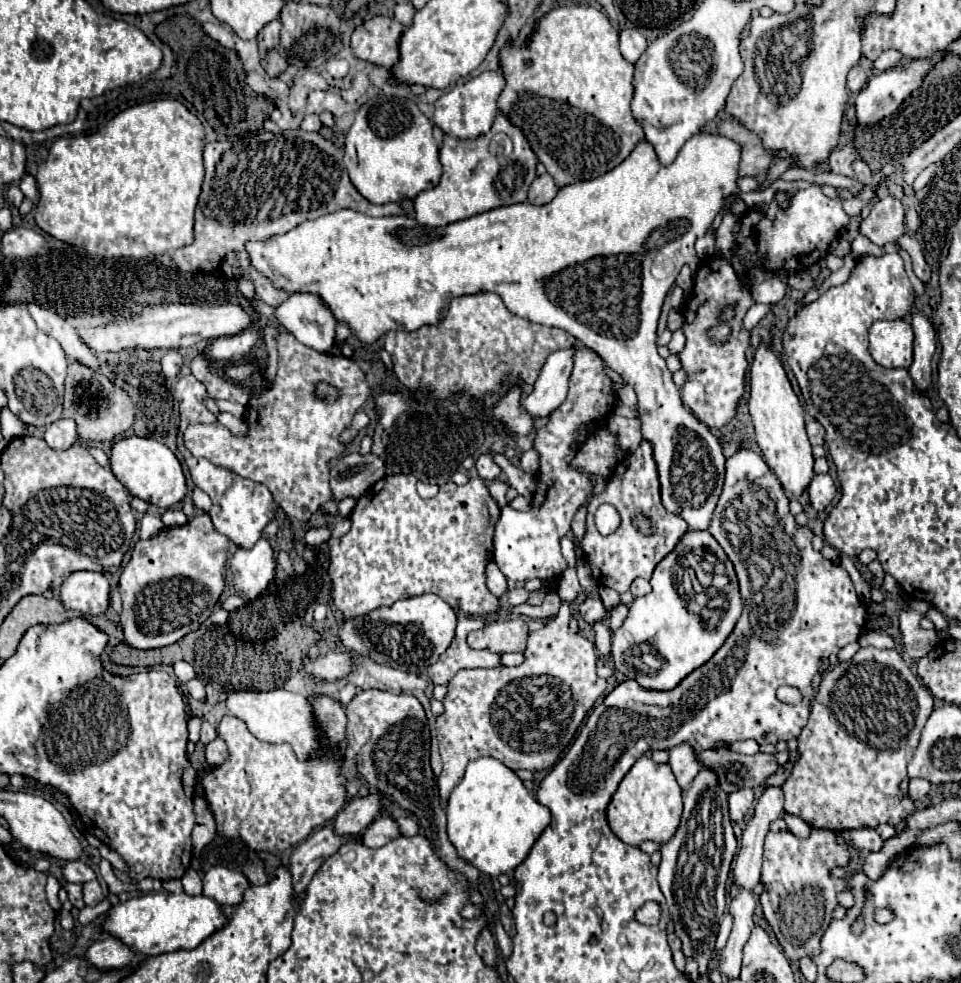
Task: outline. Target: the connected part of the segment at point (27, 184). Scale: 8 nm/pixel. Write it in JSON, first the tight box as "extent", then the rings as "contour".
{"extent":[19,173,38,203],"contour":[[[26,173],[19,182],[19,187],[26,198],[29,198],[34,203],[38,200],[38,189],[33,176]]]}

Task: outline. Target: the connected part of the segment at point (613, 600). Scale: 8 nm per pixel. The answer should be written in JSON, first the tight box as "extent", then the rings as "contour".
{"extent":[600,587,620,609],"contour":[[[600,587],[600,599],[602,599],[606,609],[612,609],[612,607],[616,607],[620,603],[620,595],[610,587]]]}

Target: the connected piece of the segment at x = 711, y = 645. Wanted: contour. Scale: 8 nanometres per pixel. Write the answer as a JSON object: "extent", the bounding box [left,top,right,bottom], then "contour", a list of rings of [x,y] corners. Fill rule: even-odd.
{"extent":[612,530,742,691],"contour":[[[689,530],[682,536],[675,547],[678,556],[681,555],[681,548],[685,551],[709,549],[726,565],[727,576],[730,579],[730,585],[726,589],[728,607],[726,607],[724,617],[716,625],[716,629],[708,629],[698,615],[690,613],[688,603],[674,589],[672,567],[676,565],[676,553],[668,553],[656,565],[656,569],[654,569],[654,573],[650,577],[652,591],[648,595],[644,595],[644,597],[634,599],[634,603],[630,605],[630,613],[628,613],[624,625],[616,633],[612,633],[612,657],[614,657],[616,669],[622,671],[628,679],[636,679],[644,689],[654,689],[654,691],[674,689],[688,673],[692,673],[694,669],[704,665],[722,647],[722,643],[732,633],[732,629],[734,629],[734,625],[736,625],[736,621],[740,619],[740,613],[742,613],[742,599],[740,599],[740,593],[738,593],[738,581],[736,581],[736,575],[734,575],[733,564],[719,543],[716,543],[716,539],[708,533],[708,530]],[[640,643],[650,643],[654,647],[654,651],[662,657],[662,671],[634,669],[634,661],[630,659],[630,655],[634,655],[634,645],[638,647]]]}

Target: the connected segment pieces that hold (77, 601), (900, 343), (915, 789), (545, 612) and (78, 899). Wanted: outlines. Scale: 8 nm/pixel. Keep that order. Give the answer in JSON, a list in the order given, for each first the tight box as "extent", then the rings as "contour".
[{"extent":[60,571,110,617],"contour":[[[76,571],[60,589],[60,599],[66,609],[74,609],[84,617],[102,615],[110,603],[110,583],[102,573]]]},{"extent":[870,319,914,369],"contour":[[[904,319],[876,321],[870,327],[870,355],[882,367],[908,369],[912,365],[914,333]]]},{"extent":[910,779,930,801],"contour":[[[910,779],[910,797],[916,801],[920,797],[926,797],[930,791],[930,783],[924,779]]]},{"extent":[510,593,560,619],"contour":[[[548,593],[546,599],[542,601],[542,605],[534,607],[534,605],[518,605],[518,607],[512,607],[510,613],[520,613],[520,615],[526,615],[526,617],[532,617],[532,619],[546,619],[546,617],[552,617],[556,615],[560,609],[560,597],[558,593]]]},{"extent":[66,883,84,909],"contour":[[[66,883],[66,891],[68,891],[70,903],[76,909],[82,909],[84,907],[84,901],[82,901],[82,885],[80,883]]]}]

